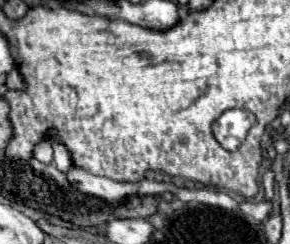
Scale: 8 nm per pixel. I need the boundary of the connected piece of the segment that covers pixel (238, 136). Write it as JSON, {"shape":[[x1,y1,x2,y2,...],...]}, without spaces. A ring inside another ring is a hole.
{"shape":[[227,110,213,122,213,134,223,148,235,150,243,142,247,130,253,124,255,124,255,116,251,112]]}

